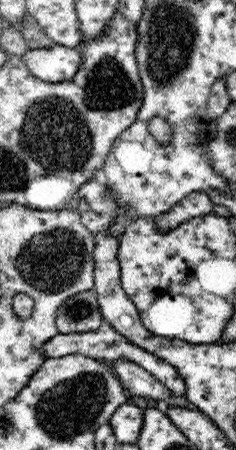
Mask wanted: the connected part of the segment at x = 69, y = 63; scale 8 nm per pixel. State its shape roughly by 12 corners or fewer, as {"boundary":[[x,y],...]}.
{"boundary":[[57,44],[21,59],[46,83],[74,79],[81,49]]}

